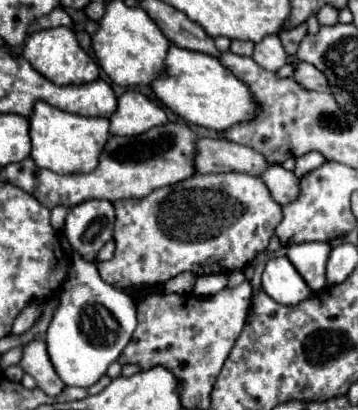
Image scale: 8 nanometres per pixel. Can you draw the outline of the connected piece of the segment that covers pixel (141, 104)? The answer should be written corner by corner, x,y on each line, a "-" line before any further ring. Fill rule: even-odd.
126,92
118,98
118,108
110,116
110,132
118,136
138,136
154,126
164,126
166,114
162,106
148,100
140,92

